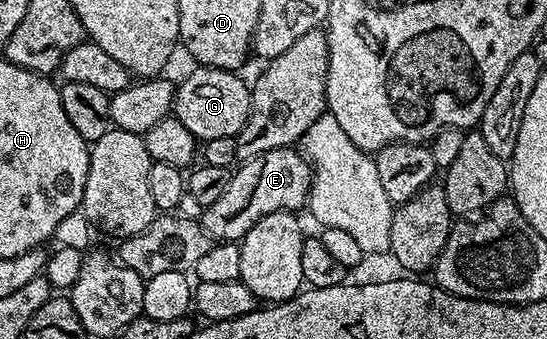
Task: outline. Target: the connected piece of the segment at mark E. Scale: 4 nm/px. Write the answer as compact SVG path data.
M294 146L278 147L275 151L266 151L255 159L248 159L243 167L232 174L229 185L217 201L202 208L198 216L203 232L212 241L234 243L245 237L255 222L269 213L278 211L298 212L307 201L311 192L311 164Z

